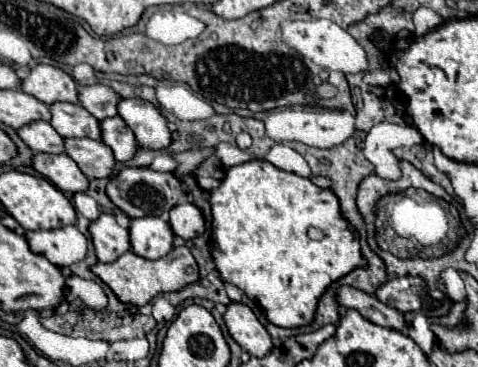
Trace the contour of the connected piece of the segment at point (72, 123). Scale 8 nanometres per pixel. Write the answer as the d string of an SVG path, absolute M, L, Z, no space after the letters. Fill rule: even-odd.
M56 101L50 105L50 113L52 113L50 125L62 137L90 137L90 139L100 137L98 119L92 117L82 105Z

